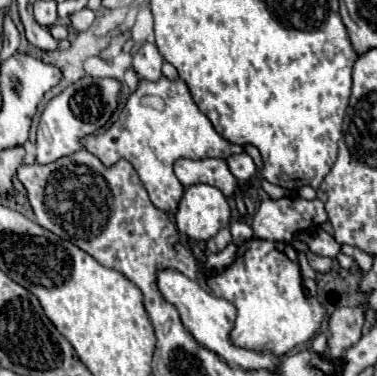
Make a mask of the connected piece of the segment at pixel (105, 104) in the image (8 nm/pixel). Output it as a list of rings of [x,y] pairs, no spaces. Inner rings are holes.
[[[81,78],[55,96],[41,114],[37,128],[37,162],[49,164],[83,148],[83,138],[103,128],[119,106],[121,82],[115,78]]]

